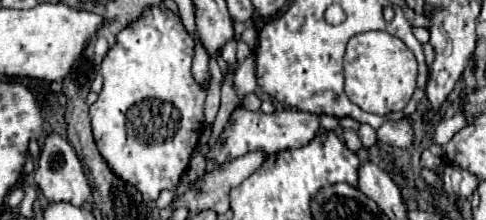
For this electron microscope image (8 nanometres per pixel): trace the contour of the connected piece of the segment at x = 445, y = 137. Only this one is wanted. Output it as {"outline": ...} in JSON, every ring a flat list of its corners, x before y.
{"outline":[[455,113,451,119,443,119,447,123,439,123,433,131,433,141,437,145,445,145,463,125,467,125,467,117,463,113]]}

